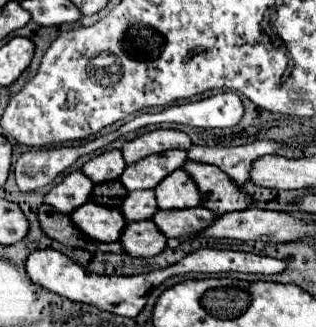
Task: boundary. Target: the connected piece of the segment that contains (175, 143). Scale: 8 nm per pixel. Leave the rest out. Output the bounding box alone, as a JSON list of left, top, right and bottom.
[120,128,192,164]

